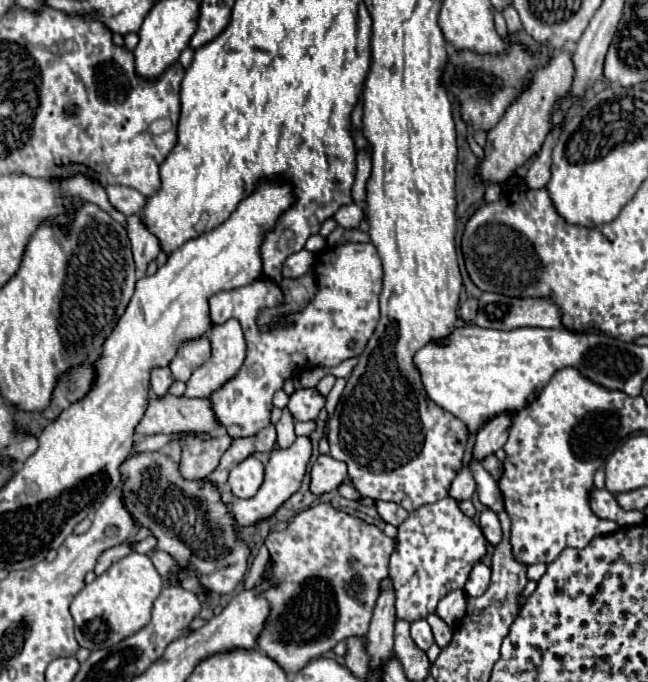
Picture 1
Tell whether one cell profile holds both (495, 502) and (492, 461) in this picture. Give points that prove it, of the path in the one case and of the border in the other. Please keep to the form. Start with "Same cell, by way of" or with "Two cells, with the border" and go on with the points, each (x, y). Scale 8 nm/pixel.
Two cells, with the border (482, 462), (485, 471), (498, 482)

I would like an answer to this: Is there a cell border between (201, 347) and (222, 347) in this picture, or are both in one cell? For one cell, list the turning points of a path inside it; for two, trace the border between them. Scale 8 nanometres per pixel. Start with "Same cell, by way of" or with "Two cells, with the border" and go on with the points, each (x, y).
Two cells, with the border (186, 382), (191, 378), (195, 369), (200, 368), (201, 365), (204, 365), (211, 358), (211, 340), (208, 334)

